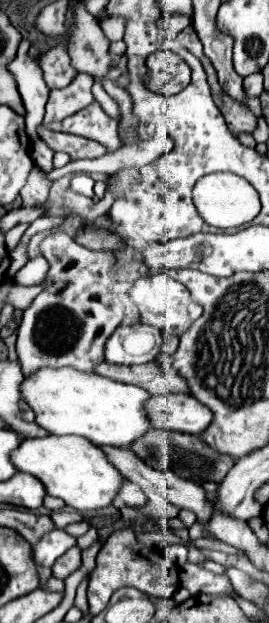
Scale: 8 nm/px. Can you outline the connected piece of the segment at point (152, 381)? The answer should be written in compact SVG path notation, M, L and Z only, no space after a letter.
M104 361L100 363L100 367L96 367L96 373L114 381L138 385L150 391L152 395L168 395L168 393L190 395L190 387L186 379L174 367L162 367L158 361L140 367L118 367Z

